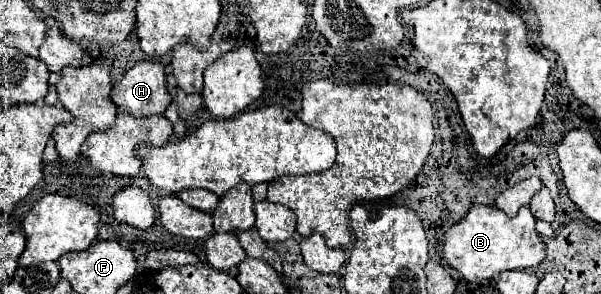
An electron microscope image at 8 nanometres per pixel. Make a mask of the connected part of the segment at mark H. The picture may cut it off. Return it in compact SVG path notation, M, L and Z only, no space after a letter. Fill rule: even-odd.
M137 62L113 84L111 100L133 116L163 114L171 104L165 66L157 62Z

